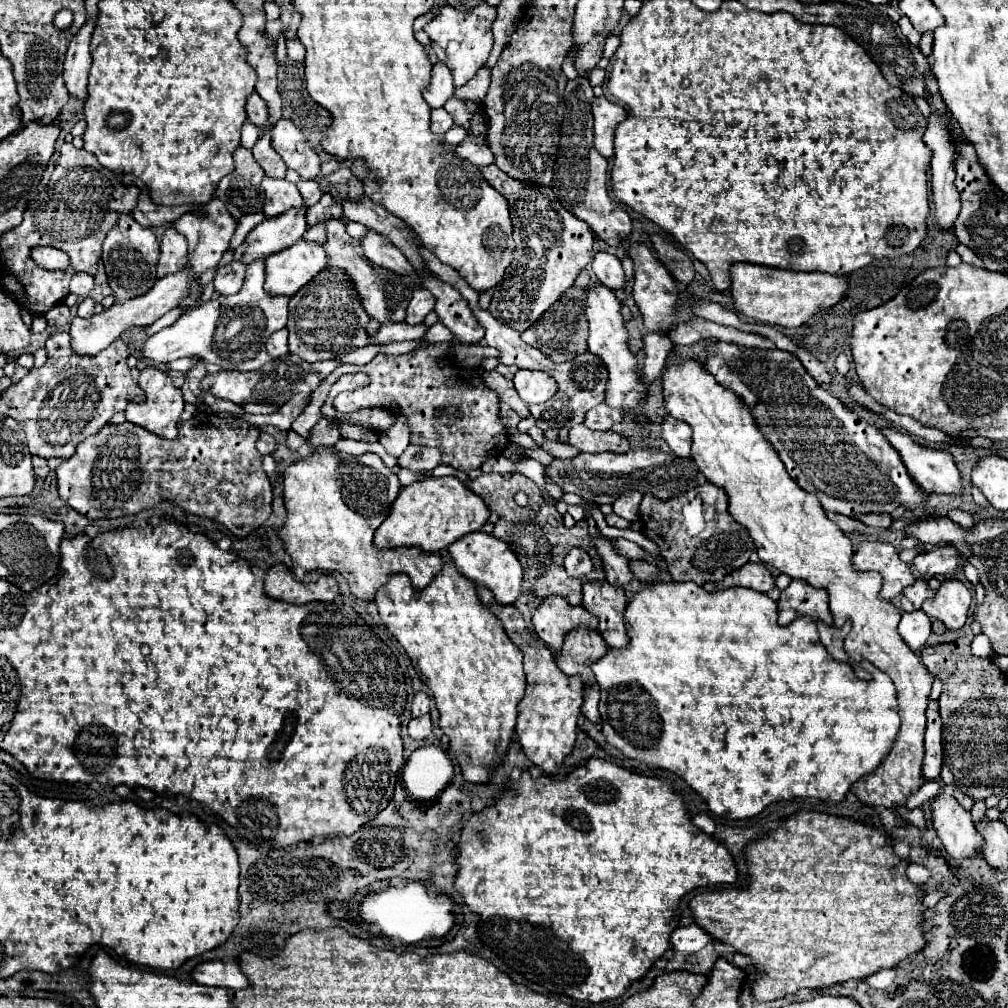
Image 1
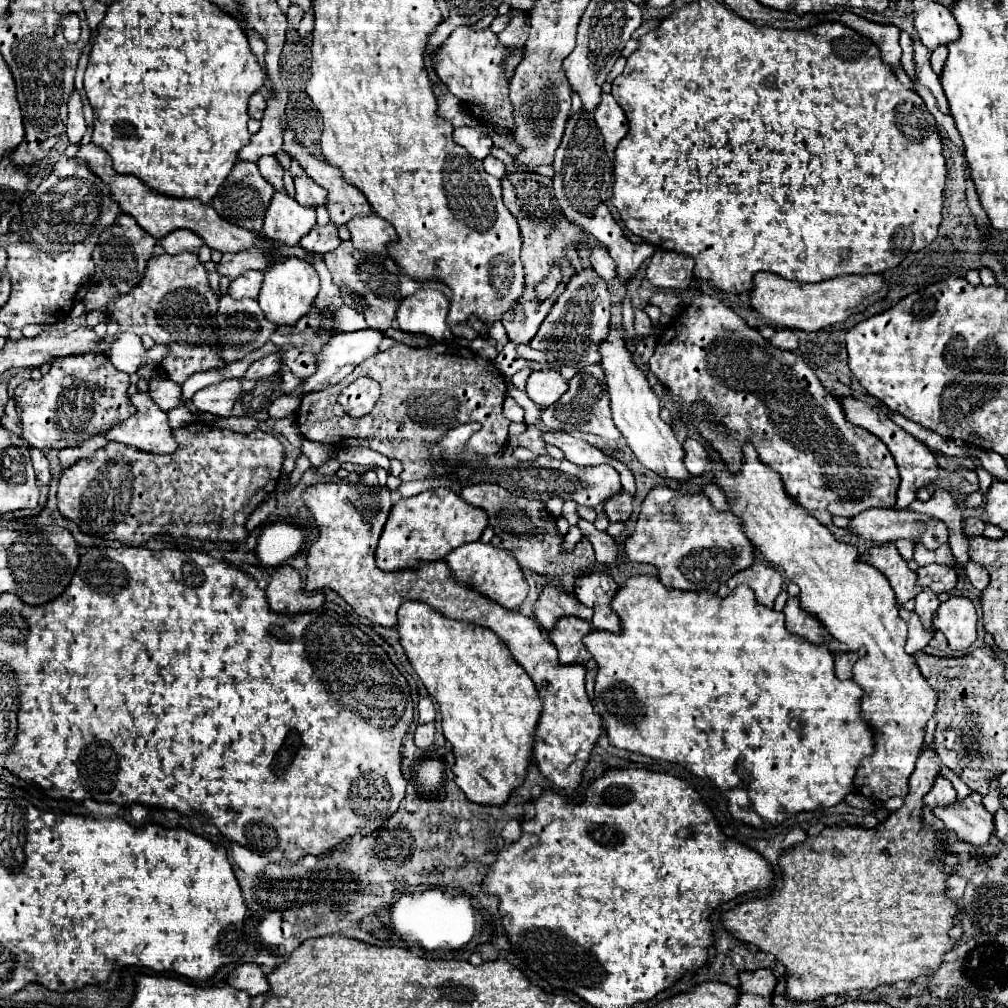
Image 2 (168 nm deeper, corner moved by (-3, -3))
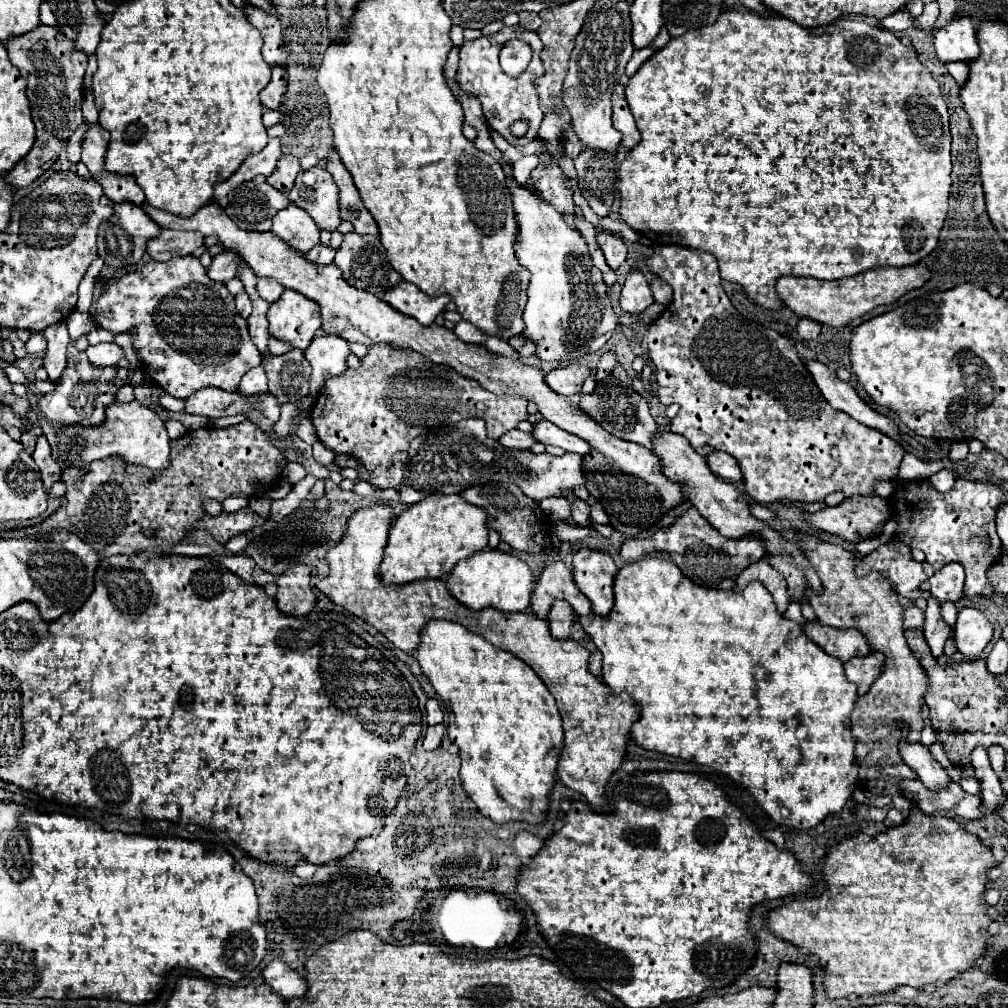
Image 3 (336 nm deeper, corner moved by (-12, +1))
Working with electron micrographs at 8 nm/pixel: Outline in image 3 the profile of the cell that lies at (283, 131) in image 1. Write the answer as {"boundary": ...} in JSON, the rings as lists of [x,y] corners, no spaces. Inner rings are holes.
{"boundary":[[[313,167],[309,171],[301,171],[287,197],[289,203],[305,209],[319,229],[335,231],[339,227],[341,217],[337,185],[325,169]]]}

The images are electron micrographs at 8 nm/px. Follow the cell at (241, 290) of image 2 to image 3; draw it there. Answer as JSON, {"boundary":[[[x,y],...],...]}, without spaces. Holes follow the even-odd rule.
{"boundary":[[[259,279],[259,283],[257,283],[257,291],[259,291],[259,295],[265,299],[265,301],[269,301],[269,303],[273,303],[273,301],[277,301],[279,297],[281,297],[281,293],[285,291],[285,287],[279,283],[279,281],[275,281],[275,279]]]}

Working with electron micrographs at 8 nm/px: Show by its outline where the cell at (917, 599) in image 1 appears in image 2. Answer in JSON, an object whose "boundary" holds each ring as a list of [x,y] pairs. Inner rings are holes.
{"boundary":[[[922,589],[922,591],[914,597],[914,601],[916,601],[916,609],[914,609],[914,611],[920,615],[922,625],[928,627],[928,629],[934,629],[934,627],[932,627],[932,615],[934,615],[934,611],[936,611],[938,605],[940,605],[936,593],[932,593],[930,589]]]}

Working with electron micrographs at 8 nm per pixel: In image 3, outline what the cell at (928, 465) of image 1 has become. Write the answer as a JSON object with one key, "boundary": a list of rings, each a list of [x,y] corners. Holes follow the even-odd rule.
{"boundary":[[[803,361],[803,365],[809,371],[809,375],[815,381],[815,385],[819,387],[821,395],[825,397],[825,401],[833,409],[851,415],[853,419],[857,419],[859,423],[865,423],[867,427],[883,431],[885,435],[893,437],[895,441],[901,441],[897,425],[889,417],[879,415],[865,401],[861,401],[859,395],[855,393],[855,389],[849,383],[837,379],[833,369],[829,369],[827,365],[823,365],[819,361]]]}

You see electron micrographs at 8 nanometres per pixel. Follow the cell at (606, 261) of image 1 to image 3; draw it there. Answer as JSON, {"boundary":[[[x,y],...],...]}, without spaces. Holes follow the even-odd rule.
{"boundary":[[[601,231],[601,233],[597,235],[597,243],[599,243],[599,247],[603,249],[605,259],[607,259],[607,265],[609,265],[611,269],[617,269],[617,267],[627,259],[627,245],[623,243],[623,239],[615,237],[613,233]]]}

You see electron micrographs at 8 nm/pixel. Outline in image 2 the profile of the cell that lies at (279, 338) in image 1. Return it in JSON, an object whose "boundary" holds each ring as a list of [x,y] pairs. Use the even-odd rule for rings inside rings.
{"boundary":[[[270,353],[262,359],[258,359],[256,363],[252,363],[244,375],[244,379],[262,379],[268,377],[272,373],[276,373],[280,369],[280,355],[278,353]]]}

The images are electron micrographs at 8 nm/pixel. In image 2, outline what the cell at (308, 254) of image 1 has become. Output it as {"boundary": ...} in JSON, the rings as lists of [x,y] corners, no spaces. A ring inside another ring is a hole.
{"boundary":[[[288,257],[286,261],[282,259],[282,261],[272,263],[264,271],[258,303],[264,315],[268,317],[268,321],[276,325],[294,325],[302,315],[310,311],[310,305],[314,303],[318,291],[320,291],[320,277],[316,269],[308,261],[302,261],[300,257]]]}

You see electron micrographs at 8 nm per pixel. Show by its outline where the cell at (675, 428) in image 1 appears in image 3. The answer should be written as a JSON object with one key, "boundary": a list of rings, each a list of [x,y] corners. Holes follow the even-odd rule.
{"boundary":[[[713,451],[709,457],[707,457],[707,465],[709,469],[721,477],[721,479],[727,479],[727,481],[741,481],[743,475],[741,475],[741,467],[737,463],[735,457],[731,457],[729,453],[723,453],[723,451]]]}

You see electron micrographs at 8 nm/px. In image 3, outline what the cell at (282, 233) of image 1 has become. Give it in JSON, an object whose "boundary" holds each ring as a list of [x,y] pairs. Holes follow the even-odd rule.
{"boundary":[[[221,251],[219,255],[213,257],[211,265],[207,267],[207,275],[213,279],[213,281],[219,281],[219,283],[227,283],[229,279],[233,279],[237,275],[237,257],[235,253],[231,251]]]}

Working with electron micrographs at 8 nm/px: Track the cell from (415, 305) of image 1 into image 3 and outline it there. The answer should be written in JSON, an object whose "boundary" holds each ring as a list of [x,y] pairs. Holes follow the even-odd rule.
{"boundary":[[[401,281],[397,287],[389,289],[389,293],[383,293],[383,301],[393,305],[399,313],[417,319],[421,325],[431,325],[435,317],[443,311],[443,307],[449,303],[449,297],[429,297],[421,293],[413,283]]]}

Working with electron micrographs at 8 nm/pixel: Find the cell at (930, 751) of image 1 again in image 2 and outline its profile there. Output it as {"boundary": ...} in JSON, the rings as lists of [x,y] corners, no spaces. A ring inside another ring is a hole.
{"boundary":[[[930,743],[928,747],[924,747],[920,759],[916,761],[916,769],[914,769],[914,773],[910,777],[910,793],[904,799],[904,805],[898,811],[890,813],[890,817],[884,823],[876,825],[874,829],[850,827],[850,825],[848,827],[838,827],[838,825],[834,825],[834,827],[826,827],[816,837],[808,835],[806,841],[792,845],[790,849],[786,849],[778,857],[778,867],[782,871],[782,887],[776,893],[772,893],[770,897],[750,899],[750,901],[738,903],[730,911],[722,913],[722,925],[724,925],[724,929],[730,935],[734,935],[738,941],[742,941],[746,945],[756,947],[762,953],[772,953],[776,957],[776,961],[786,967],[786,981],[788,981],[786,983],[786,999],[788,1001],[814,1001],[814,999],[820,999],[820,997],[830,995],[830,993],[844,995],[848,991],[876,989],[878,985],[890,985],[890,983],[900,981],[900,979],[914,981],[916,977],[920,977],[924,973],[926,967],[938,969],[940,963],[942,963],[942,955],[952,949],[952,939],[948,937],[948,929],[954,927],[952,917],[958,913],[958,905],[944,897],[944,889],[946,889],[946,881],[944,879],[948,877],[948,873],[942,869],[944,849],[938,845],[940,843],[940,835],[934,833],[928,825],[924,825],[922,817],[920,817],[922,815],[922,799],[932,789],[932,785],[934,785],[938,775],[940,775],[940,757],[936,755],[934,745]]]}

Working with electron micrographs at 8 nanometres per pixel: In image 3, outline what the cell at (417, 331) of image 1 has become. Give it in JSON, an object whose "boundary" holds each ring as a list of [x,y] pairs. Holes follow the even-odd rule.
{"boundary":[[[317,335],[305,351],[305,359],[313,367],[311,391],[319,391],[327,379],[341,375],[347,369],[347,355],[349,343],[341,341],[339,337]]]}

